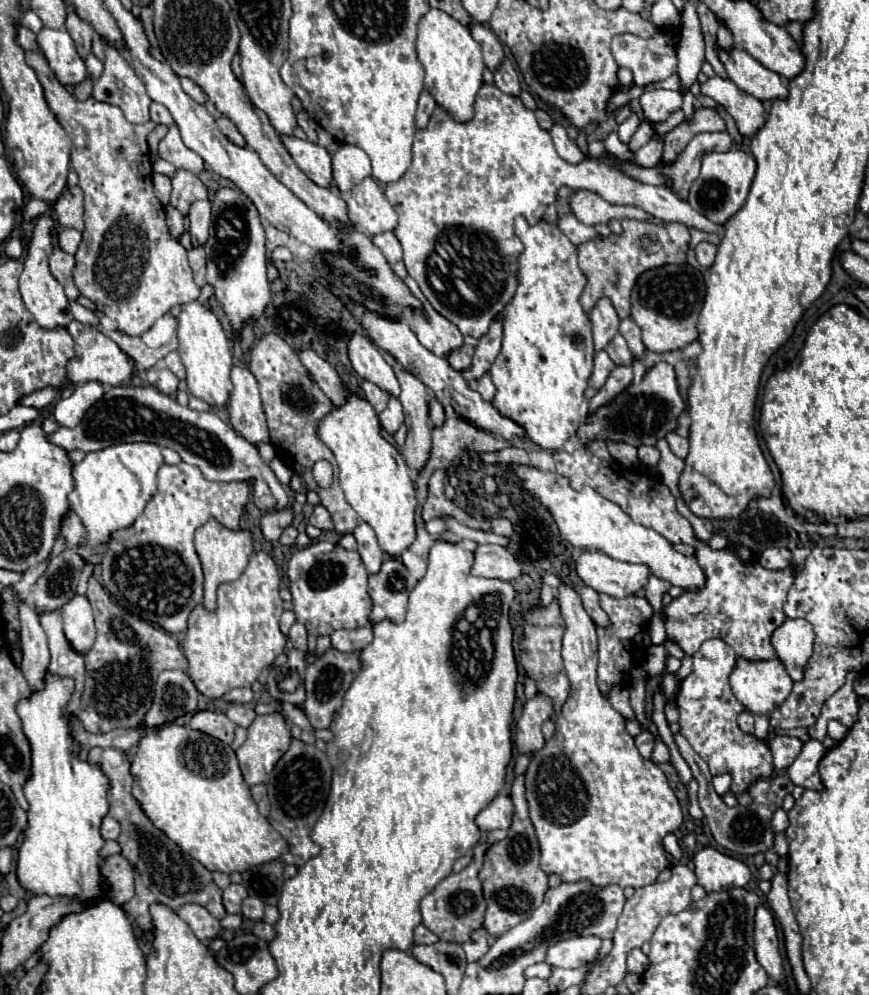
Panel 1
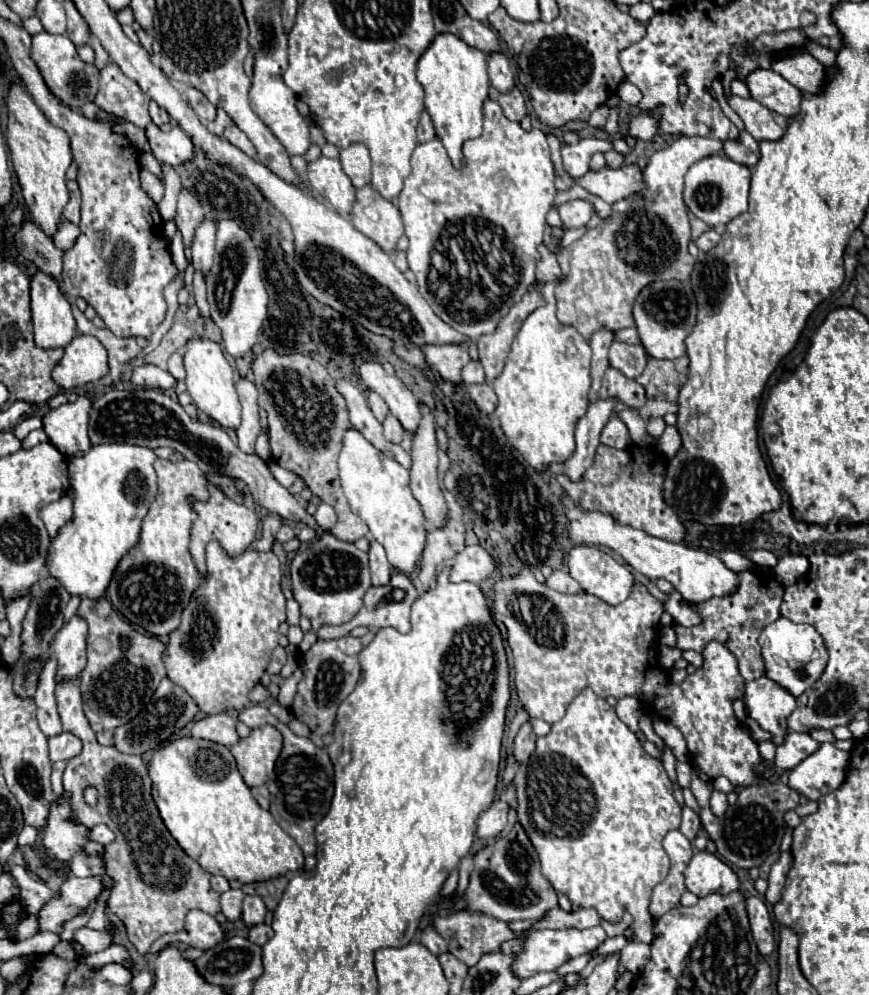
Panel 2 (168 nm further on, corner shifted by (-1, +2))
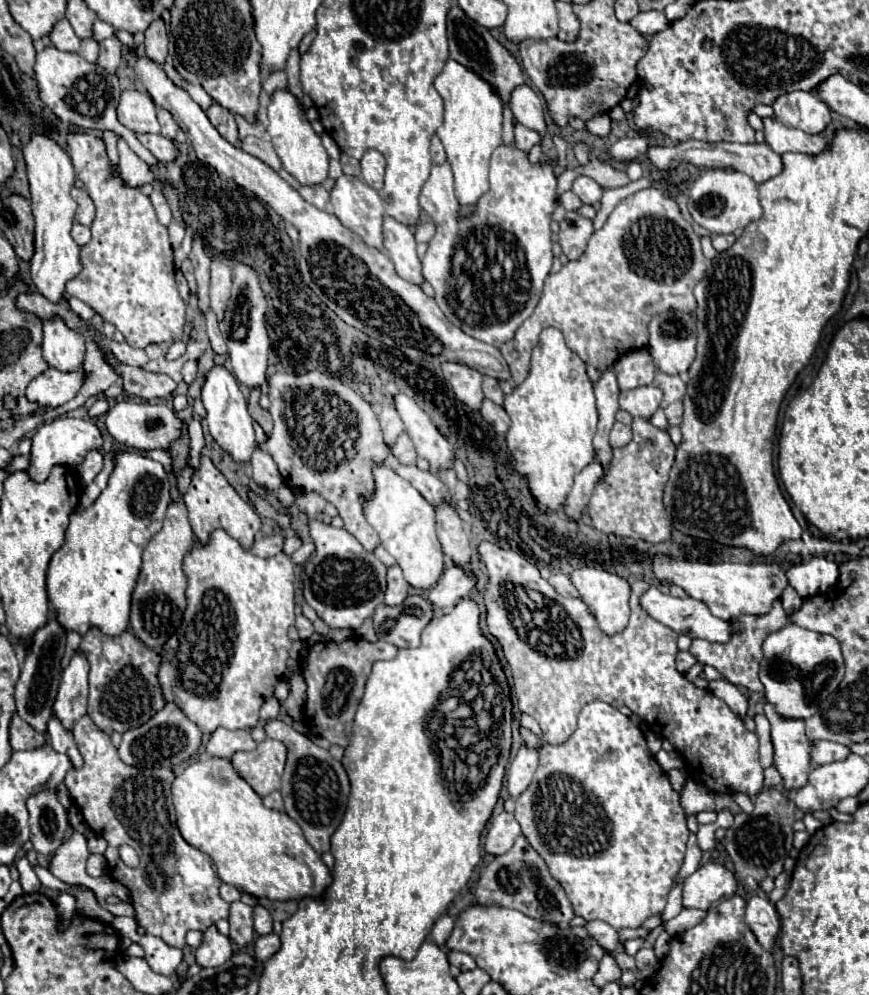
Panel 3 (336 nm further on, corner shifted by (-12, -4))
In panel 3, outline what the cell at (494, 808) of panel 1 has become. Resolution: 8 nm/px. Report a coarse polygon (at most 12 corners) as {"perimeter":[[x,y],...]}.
{"perimeter":[[503,811],[491,819],[485,851],[495,857],[513,847],[519,823]]}

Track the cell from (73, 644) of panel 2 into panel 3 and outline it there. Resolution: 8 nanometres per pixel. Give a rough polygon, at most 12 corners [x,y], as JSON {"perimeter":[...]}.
{"perimeter":[[75,653],[61,675],[53,715],[73,729],[87,709],[89,663]]}

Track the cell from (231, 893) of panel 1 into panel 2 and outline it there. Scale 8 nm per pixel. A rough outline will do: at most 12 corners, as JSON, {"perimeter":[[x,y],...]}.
{"perimeter":[[242,889],[222,893],[222,913],[228,921],[242,915]]}

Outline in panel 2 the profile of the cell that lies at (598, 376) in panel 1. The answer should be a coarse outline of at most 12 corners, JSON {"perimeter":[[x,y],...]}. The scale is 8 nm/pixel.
{"perimeter":[[618,369],[604,373],[600,397],[616,397],[632,409],[646,403],[644,387]]}

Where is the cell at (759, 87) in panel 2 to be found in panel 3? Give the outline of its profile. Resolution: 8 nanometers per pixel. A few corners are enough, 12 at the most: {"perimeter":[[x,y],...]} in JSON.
{"perimeter":[[793,91],[775,103],[775,119],[817,135],[833,121],[813,93]]}

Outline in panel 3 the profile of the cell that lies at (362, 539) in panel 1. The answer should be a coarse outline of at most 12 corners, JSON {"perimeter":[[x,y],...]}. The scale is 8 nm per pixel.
{"perimeter":[[395,565],[387,571],[385,605],[399,605],[409,583]]}

